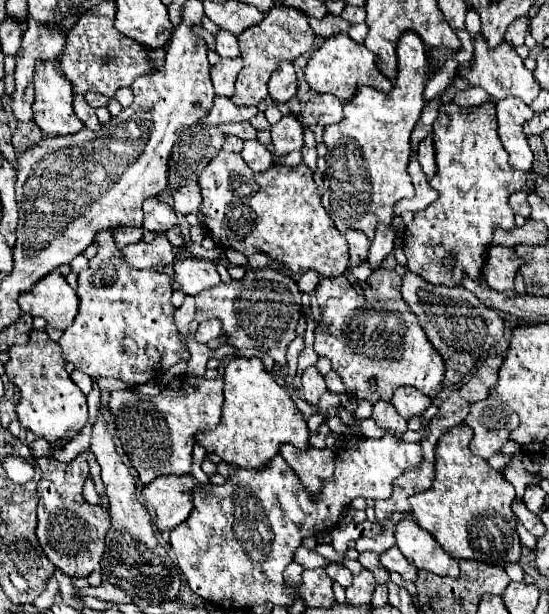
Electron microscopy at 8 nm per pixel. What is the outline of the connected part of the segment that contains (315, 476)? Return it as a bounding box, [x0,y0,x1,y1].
[280,445,334,495]

